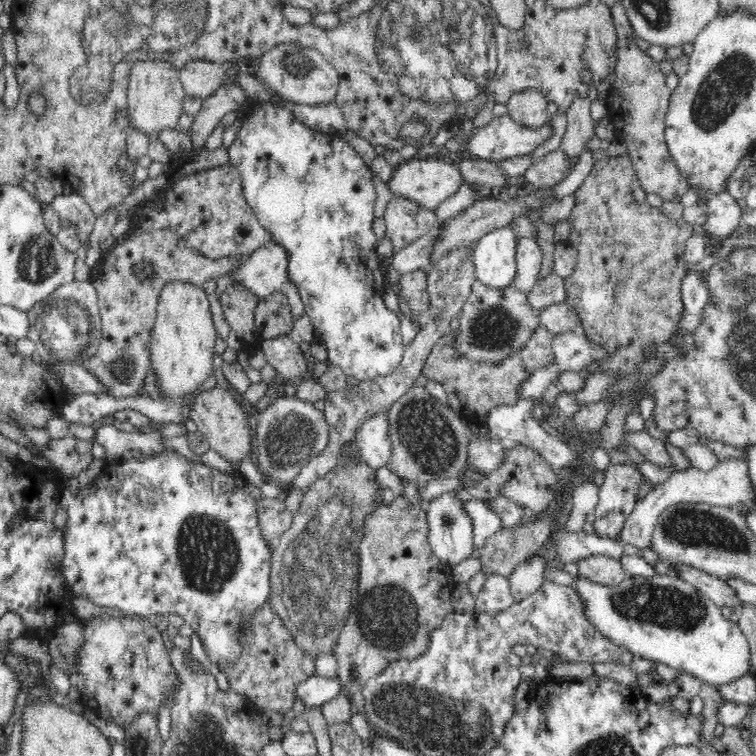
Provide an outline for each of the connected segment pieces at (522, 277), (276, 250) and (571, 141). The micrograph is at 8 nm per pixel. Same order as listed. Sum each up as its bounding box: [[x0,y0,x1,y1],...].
[[514,238,543,293],[233,242,289,299],[559,96,595,168]]

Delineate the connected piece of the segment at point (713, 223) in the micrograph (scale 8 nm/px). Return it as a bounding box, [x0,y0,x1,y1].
[703,189,740,244]

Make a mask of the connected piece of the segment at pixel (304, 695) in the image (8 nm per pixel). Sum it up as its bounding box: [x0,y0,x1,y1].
[296,675,344,707]

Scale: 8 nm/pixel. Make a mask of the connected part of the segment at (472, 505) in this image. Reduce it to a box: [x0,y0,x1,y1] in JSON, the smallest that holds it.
[464,499,503,545]

